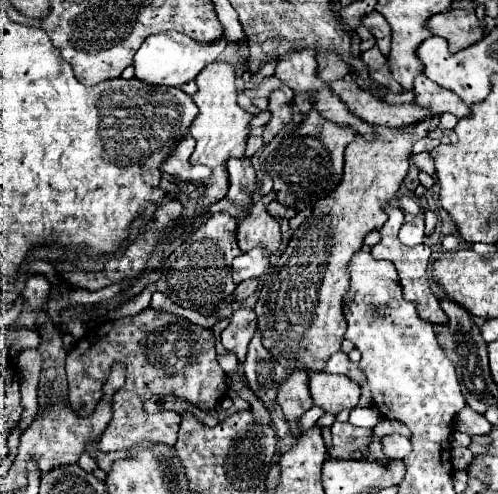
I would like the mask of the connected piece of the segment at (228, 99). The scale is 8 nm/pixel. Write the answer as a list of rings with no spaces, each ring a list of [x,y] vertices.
[[[214,61],[204,67],[196,77],[198,91],[192,95],[192,101],[198,105],[198,115],[190,125],[190,135],[196,139],[196,149],[190,157],[190,163],[208,165],[212,177],[204,183],[204,193],[198,207],[206,207],[214,201],[220,201],[228,191],[228,171],[226,161],[230,157],[244,157],[244,147],[250,135],[252,115],[236,103],[236,67],[228,61]]]

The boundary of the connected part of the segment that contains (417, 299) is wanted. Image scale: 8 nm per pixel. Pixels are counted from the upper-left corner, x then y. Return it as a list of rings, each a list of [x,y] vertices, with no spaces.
[[[386,205],[386,215],[388,215],[388,221],[378,229],[380,233],[380,243],[376,243],[372,247],[372,257],[374,259],[388,259],[394,263],[396,271],[398,271],[398,277],[400,277],[400,285],[404,289],[404,295],[408,301],[414,301],[418,305],[418,313],[422,319],[430,321],[430,323],[446,323],[446,315],[438,303],[438,299],[432,295],[430,291],[430,283],[426,279],[426,271],[428,271],[428,263],[430,263],[430,247],[406,247],[400,243],[398,239],[398,229],[400,225],[404,223],[404,213],[402,209],[398,207],[392,207],[392,205]]]

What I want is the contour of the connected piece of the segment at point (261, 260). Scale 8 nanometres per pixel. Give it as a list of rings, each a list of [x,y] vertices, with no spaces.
[[[254,247],[252,251],[236,257],[232,261],[232,277],[234,283],[254,279],[264,275],[270,269],[270,255],[266,253],[264,247]]]

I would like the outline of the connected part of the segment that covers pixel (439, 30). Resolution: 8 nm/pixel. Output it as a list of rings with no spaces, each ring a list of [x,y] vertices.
[[[474,7],[448,9],[442,13],[436,13],[426,21],[426,29],[432,35],[444,37],[452,53],[462,51],[482,39],[482,29],[478,27]]]

